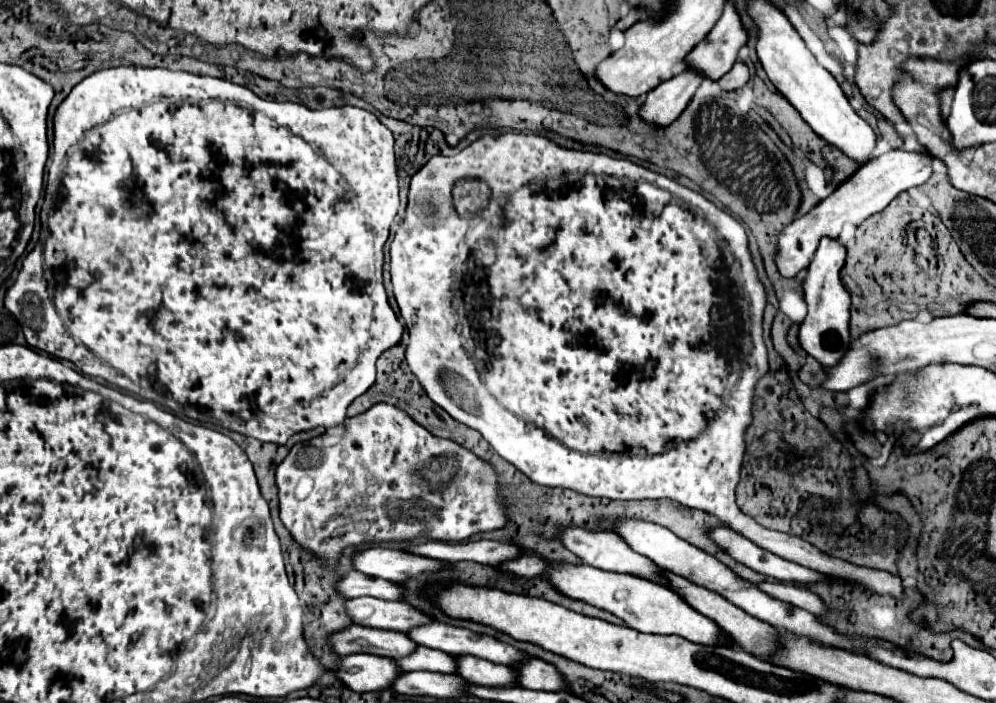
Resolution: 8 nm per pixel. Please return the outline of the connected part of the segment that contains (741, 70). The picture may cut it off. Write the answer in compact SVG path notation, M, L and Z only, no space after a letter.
M737 61L733 69L725 77L721 77L717 83L723 91L735 91L735 89L741 89L747 81L749 81L749 69L745 63Z

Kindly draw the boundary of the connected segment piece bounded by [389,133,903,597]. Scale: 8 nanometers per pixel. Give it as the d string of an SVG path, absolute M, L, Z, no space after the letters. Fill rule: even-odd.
M505 133L505 135L501 135L501 137L495 137L495 139L493 139L493 137L481 137L481 139L479 139L479 141L475 141L475 143L471 143L471 145L469 145L469 147L465 147L465 149L463 149L463 151L461 151L461 153L457 153L457 155L453 155L453 157L443 157L443 155L437 155L437 157L433 157L433 159L429 159L429 163L427 163L427 165L425 165L425 167L421 167L421 169L419 169L419 171L417 171L417 173L415 173L415 175L413 175L413 179L411 179L411 189L409 189L409 205L407 205L407 215L405 215L405 221L403 221L403 223L401 223L401 227L399 227L399 231L397 231L397 233L395 233L395 239L393 239L393 245L391 245L391 263L389 263L389 267L391 267L391 283L393 283L393 293L395 293L395 299L397 299L397 305L399 305L399 313L401 313L401 317L403 317L403 321L405 321L405 327L407 327L407 331L409 331L409 345L407 345L407 363L409 363L409 367L411 367L411 371L413 371L413 375L415 375L415 377L417 377L417 379L419 379L419 383L421 383L421 385L423 385L423 389L425 389L425 393L427 393L427 395L429 395L429 399L431 399L431 401L433 401L433 403L437 403L437 405L439 405L439 407L443 407L443 409L445 409L445 411L447 411L447 413L449 413L449 415L451 415L451 417L453 417L453 419L457 419L457 421L459 421L459 423L463 423L463 425L467 425L467 427L471 427L471 429L475 429L475 431L479 431L479 433L481 433L481 435L483 435L483 439L485 439L485 441L487 441L487 443L489 443L489 445L491 445L491 447L493 447L493 449L495 449L495 451L497 451L497 453L499 453L499 455L501 455L501 457L503 457L503 459L505 459L505 461L509 461L509 463L511 463L511 465L515 465L515 467L517 467L517 469L519 469L519 471L521 471L521 473L525 473L525 475L527 475L527 477L529 477L529 479L531 479L531 481L535 481L535 483L539 483L539 485L549 485L549 487L565 487L565 489L573 489L573 491L579 491L579 493L585 493L585 495L591 495L591 497L607 497L607 499L673 499L673 501L677 501L677 503L681 503L681 505L683 505L683 507L689 507L689 509L699 509L699 511L705 511L705 513L709 513L709 515L715 515L715 517L717 517L717 519L719 519L719 521L721 521L721 523L725 523L725 525L729 525L729 527L731 527L731 529L733 529L733 531L737 531L737 533L739 533L739 535L745 535L745 539L749 539L749 541L751 541L751 543L757 543L757 545L759 545L759 547L761 547L761 549L767 549L767 551L771 551L771 553L775 553L775 555L779 555L779 557L783 557L783 559L789 559L789 561L793 561L793 563L801 563L801 565L805 565L805 567L809 567L809 569L815 569L815 571L821 571L821 573L827 573L827 575L835 575L835 577L843 577L843 579L857 579L857 581L859 581L859 583L863 583L863 585L867 585L867 587L871 587L871 589L873 589L873 591L877 591L877 593L881 593L881 595L899 595L899 597L901 597L901 595L903 595L903 587L901 587L901 579L899 579L899 577L895 577L895 575L889 575L889 573L885 573L885 571L875 571L875 569L865 569L865 567L855 567L855 565L851 565L851 563L845 563L845 561L841 561L841 559L835 559L835 557L829 557L829 555L825 555L825 553L821 553L821 551L817 551L817 549L815 549L815 547L813 547L813 545L811 545L811 543L807 543L807 541L803 541L803 539L801 539L801 537L793 537L793 535L787 535L787 533L779 533L779 531L771 531L771 529L765 529L765 527L761 527L761 525L759 525L759 523L755 523L755 521L753 521L753 519L751 519L751 517L749 517L749 515L745 515L745 513L741 513L741 509L739 509L739 507L737 507L737 503L735 503L735 487L737 487L737 483L739 483L739 473L741 473L741 468L742 468L742 462L743 462L743 453L745 453L745 441L743 441L743 435L745 435L745 429L747 429L747 427L749 427L749 425L751 425L751 401L753 401L753 387L755 387L755 383L757 383L757 381L759 381L759 379L761 379L761 377L763 377L763 375L765 375L765 373L767 373L767 371L769 371L769 363L767 363L767 349L765 349L765 343L763 343L763 337L761 337L761 333L763 333L763 329L761 329L761 319L757 319L757 323L755 323L755 325L753 325L753 321L751 321L751 317L749 317L749 313L751 313L751 315L763 315L763 309L765 309L765 289L763 289L763 285L761 285L761 281L759 281L759 279L757 279L757 271L755 271L755 265L753 265L753 261L751 261L751 255L749 255L749 249L747 249L747 235L745 235L745 229L743 229L743 225L741 225L741 223L739 223L739 221L737 221L737 219L733 219L733 217L731 217L731 215L729 215L729 213L725 213L725 211L723 211L723 209L719 209L719 207L717 207L717 205L715 205L715 203L711 203L711 201L707 201L707 199L705 199L705 197L703 197L703 195L701 195L701 193L695 193L695 191L691 191L691 189L687 189L687 187L684 187L684 186L682 186L682 185L680 185L680 184L679 184L679 183L678 183L678 182L677 182L677 181L675 181L675 180L674 180L674 179L670 179L670 178L668 178L668 177L666 177L666 176L664 176L664 175L662 175L662 174L658 174L658 173L656 173L656 172L653 172L653 171L651 171L651 170L649 170L649 169L647 169L647 168L645 168L645 167L641 167L641 165L635 165L635 163L631 163L631 161L627 161L627 159L613 159L613 157L607 157L607 155L601 155L601 153L589 153L589 151L575 151L575 149L563 149L563 147L559 147L559 145L555 145L555 143L553 143L553 141L549 141L549 139L545 139L545 137L541 137L541 135L533 135L533 133L529 133L529 135L525 135L525 133ZM475 179L479 179L479 181L483 181L483 183L487 183L487 185L495 185L495 191L497 191L497 193L505 193L505 195L509 195L509 193L513 193L513 191L515 191L515 193L513 193L513 195L509 195L509 197L507 197L507 199L491 199L491 201L489 201L489 209L485 209L485 211L483 211L483 213L481 213L481 215L477 215L477 217L469 217L469 221L467 221L467 219L463 219L463 215L471 215L471 213L469 213L469 211L459 211L459 209L457 209L457 207L455 207L455 203L453 203L453 195L451 195L451 193L453 193L453 185L455 185L455 183L473 183L473 181L475 181ZM532 185L534 185L534 187L542 187L542 191L541 191L541 193L531 193L531 189L523 189L523 186L532 186ZM451 291L453 291L453 299L449 299L449 297L447 297L447 295L449 295L449 293L451 293ZM739 315L745 315L745 323L739 323ZM717 397L721 397L721 407L719 407L719 409L713 409L713 411L709 411L709 409L711 409L711 403L713 403L713 401L715 401L715 399L717 399ZM691 455L695 455L695 457L697 457L697 455L699 455L699 457L701 457L701 459L699 459L699 461L697 461L697 465L691 465Z

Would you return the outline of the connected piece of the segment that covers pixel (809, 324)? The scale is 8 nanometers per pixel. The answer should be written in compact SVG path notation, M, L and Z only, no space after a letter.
M821 239L819 249L807 269L807 277L803 281L803 295L807 303L807 315L799 325L799 343L801 347L815 357L821 365L835 365L849 349L849 309L851 297L839 279L839 271L845 263L845 247L841 247L833 239Z

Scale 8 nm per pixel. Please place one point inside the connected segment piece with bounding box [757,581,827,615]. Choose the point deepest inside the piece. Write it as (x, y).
(801, 598)

